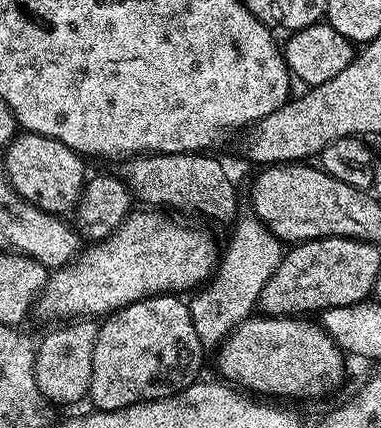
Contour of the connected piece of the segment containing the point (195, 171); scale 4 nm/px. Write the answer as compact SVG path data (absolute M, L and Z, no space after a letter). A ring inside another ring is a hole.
M172 153L137 155L125 160L120 178L130 188L131 196L150 209L175 207L178 211L203 211L218 219L233 220L239 214L238 195L228 172L210 153Z

